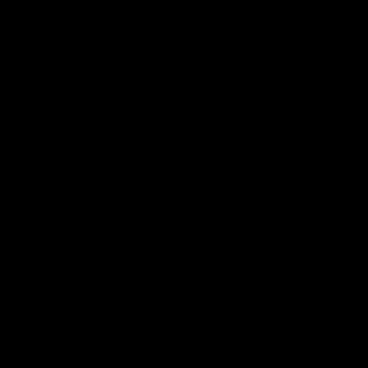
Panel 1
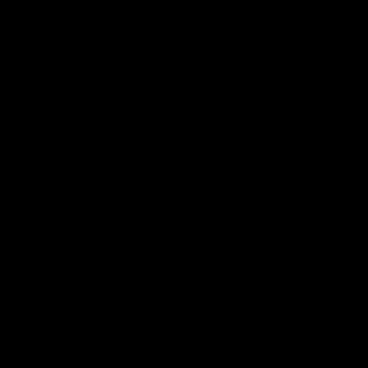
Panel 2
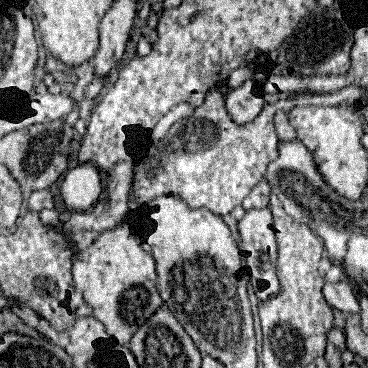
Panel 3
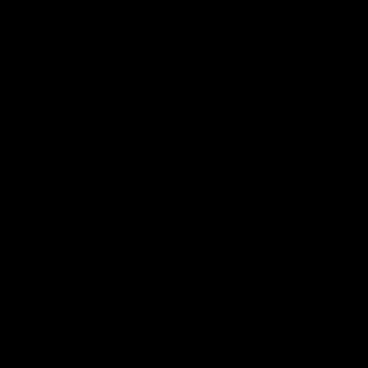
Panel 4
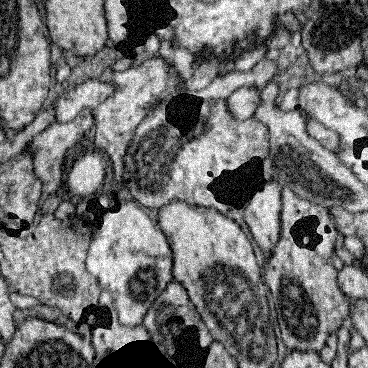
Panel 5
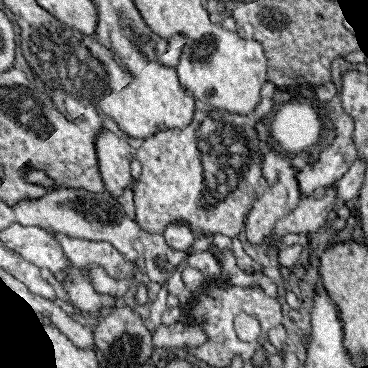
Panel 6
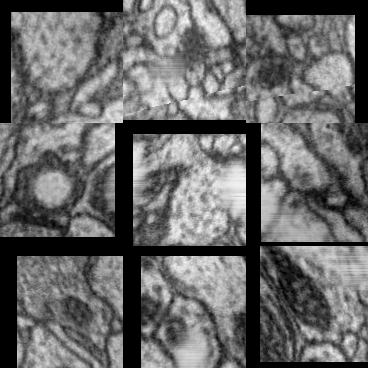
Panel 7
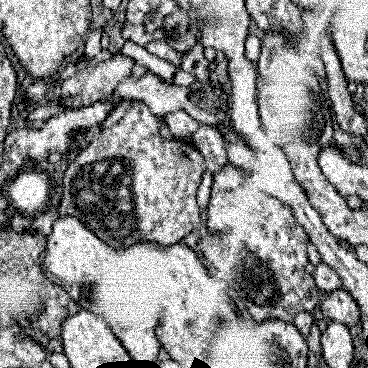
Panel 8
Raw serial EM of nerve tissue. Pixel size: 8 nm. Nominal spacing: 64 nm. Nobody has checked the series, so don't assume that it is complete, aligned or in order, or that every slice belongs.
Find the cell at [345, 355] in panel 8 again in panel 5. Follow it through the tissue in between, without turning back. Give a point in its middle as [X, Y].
[364, 365]

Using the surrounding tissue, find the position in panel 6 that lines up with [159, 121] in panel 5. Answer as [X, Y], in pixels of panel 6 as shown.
[233, 198]

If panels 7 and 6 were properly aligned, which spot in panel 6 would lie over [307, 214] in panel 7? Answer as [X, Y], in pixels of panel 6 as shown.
[76, 180]

